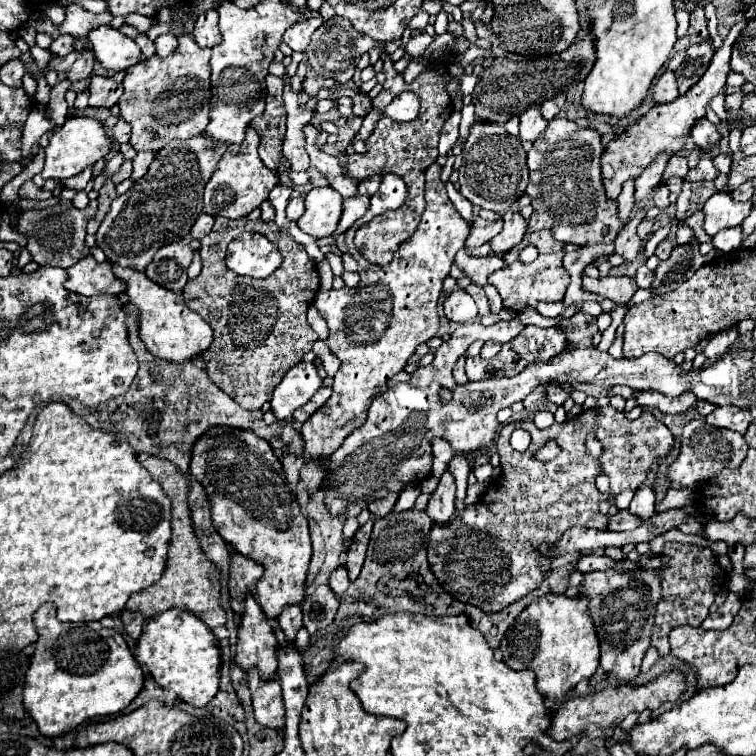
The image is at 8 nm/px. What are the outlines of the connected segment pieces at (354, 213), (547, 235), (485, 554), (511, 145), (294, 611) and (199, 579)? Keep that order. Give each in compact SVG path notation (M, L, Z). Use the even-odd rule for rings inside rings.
M354 194L350 198L344 200L344 212L338 224L338 230L335 230L334 235L344 234L352 222L356 222L358 218L362 218L366 214L370 206L370 194Z
M530 232L526 234L526 242L538 246L540 256L536 262L532 264L512 264L514 256L518 256L518 252L506 252L504 258L510 260L510 266L504 270L496 270L490 274L488 282L498 290L498 294L502 296L502 304L504 308L510 308L514 312L524 310L526 306L536 308L538 302L560 302L564 298L564 292L570 284L570 274L566 272L566 268L560 264L560 252L564 250L564 242L558 242L552 238L552 232Z
M606 406L584 410L572 420L552 424L546 430L538 430L534 422L510 422L500 430L496 444L502 460L500 476L490 480L476 504L456 510L446 524L432 524L428 542L428 562L440 586L452 598L478 606L486 614L500 612L542 584L552 568L552 556L538 554L540 544L556 544L562 534L576 524L606 530L610 514L604 516L606 520L598 520L598 502L606 500L614 506L614 498L610 496L626 488L638 490L652 464L670 454L674 436L648 410L630 422L624 412ZM516 428L532 436L526 452L516 452L510 446L510 434ZM588 434L594 434L602 442L600 458L586 452ZM548 440L560 446L560 454L554 460L540 462L534 456ZM598 474L610 478L610 494L598 492Z
M474 122L470 138L462 150L460 166L460 194L472 204L504 214L524 194L528 184L526 152L516 136L510 136L504 128L494 122Z
M288 606L282 616L278 618L278 628L284 632L284 640L294 644L298 630L302 628L302 610L300 606Z
M158 456L144 458L142 466L152 474L154 480L158 480L162 484L162 488L166 488L166 494L172 500L174 542L170 544L170 558L168 558L166 574L154 586L140 590L138 594L132 594L130 602L126 604L126 610L138 610L140 614L146 614L150 618L150 616L166 612L168 608L184 608L184 610L196 614L210 628L224 626L226 624L226 610L222 608L222 602L220 602L220 570L206 558L206 554L202 552L200 542L196 538L190 508L188 508L190 480L180 472L180 468L174 462L162 460Z

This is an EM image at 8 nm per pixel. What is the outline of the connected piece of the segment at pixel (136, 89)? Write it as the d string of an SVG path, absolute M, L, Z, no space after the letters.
M190 34L180 36L176 52L172 52L168 58L152 56L138 62L138 66L132 66L132 70L126 72L124 94L118 106L122 118L132 126L130 144L136 150L158 152L170 140L186 140L202 134L210 122L210 50L200 48Z

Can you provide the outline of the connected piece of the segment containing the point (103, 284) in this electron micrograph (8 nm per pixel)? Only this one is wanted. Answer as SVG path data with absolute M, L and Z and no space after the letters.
M92 254L82 258L78 264L70 266L66 272L68 272L66 288L82 296L122 294L126 290L126 282L114 276L112 264L108 260L96 262Z

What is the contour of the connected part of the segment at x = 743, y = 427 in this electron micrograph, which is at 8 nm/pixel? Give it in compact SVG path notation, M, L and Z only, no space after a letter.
M722 406L722 408L716 408L712 414L708 414L706 422L716 428L728 428L728 430L736 430L744 434L752 422L752 416L748 410L740 410L734 406Z

